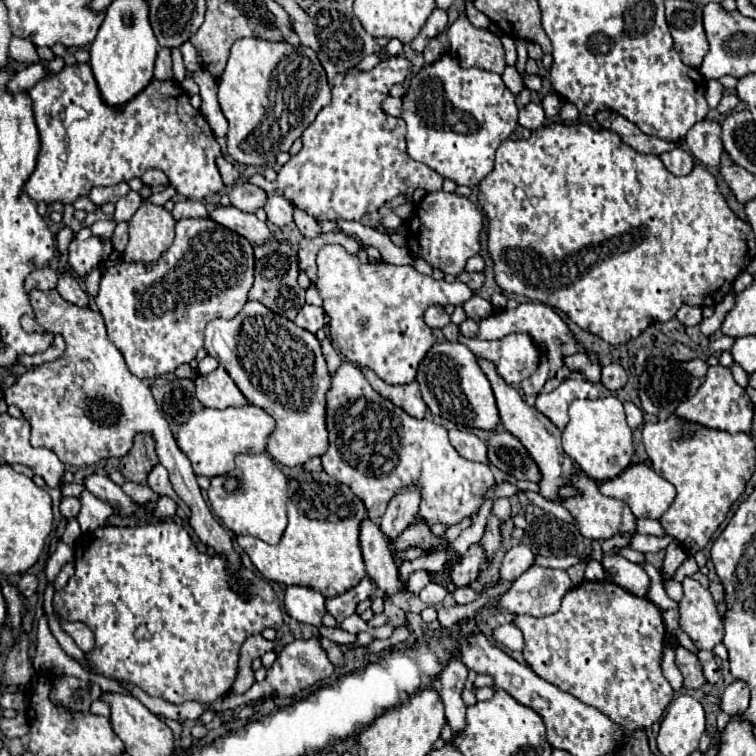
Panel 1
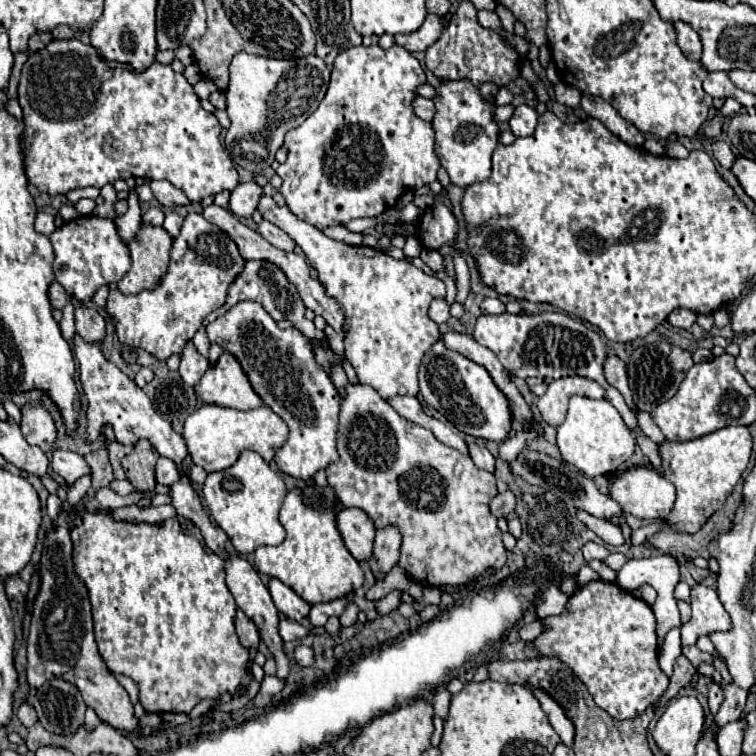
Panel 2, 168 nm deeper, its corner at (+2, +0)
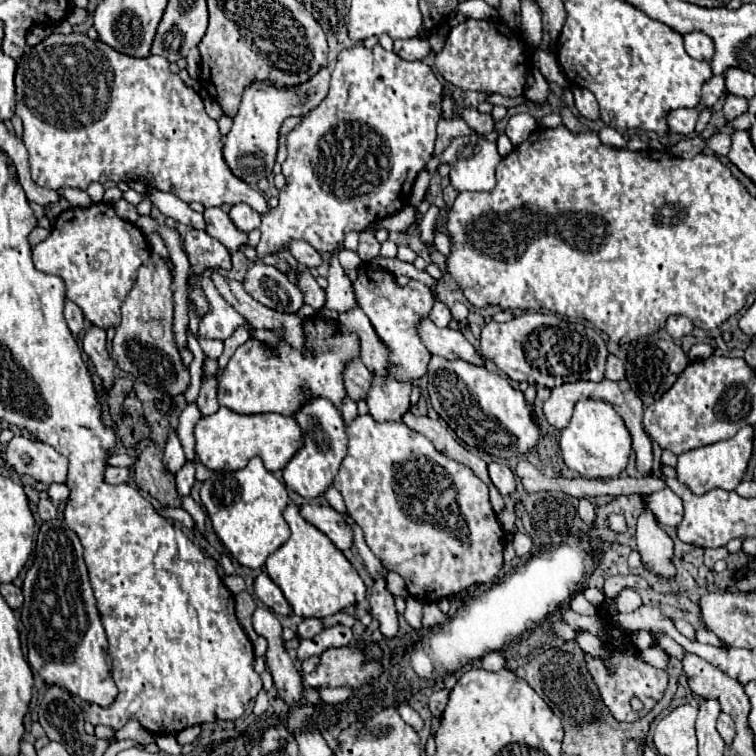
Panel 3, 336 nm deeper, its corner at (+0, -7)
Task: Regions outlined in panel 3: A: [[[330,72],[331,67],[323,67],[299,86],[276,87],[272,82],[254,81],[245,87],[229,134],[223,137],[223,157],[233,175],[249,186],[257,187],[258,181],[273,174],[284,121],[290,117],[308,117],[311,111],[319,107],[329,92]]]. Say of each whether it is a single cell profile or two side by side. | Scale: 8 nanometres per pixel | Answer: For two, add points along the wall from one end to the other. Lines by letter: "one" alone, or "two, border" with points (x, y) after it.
A: one

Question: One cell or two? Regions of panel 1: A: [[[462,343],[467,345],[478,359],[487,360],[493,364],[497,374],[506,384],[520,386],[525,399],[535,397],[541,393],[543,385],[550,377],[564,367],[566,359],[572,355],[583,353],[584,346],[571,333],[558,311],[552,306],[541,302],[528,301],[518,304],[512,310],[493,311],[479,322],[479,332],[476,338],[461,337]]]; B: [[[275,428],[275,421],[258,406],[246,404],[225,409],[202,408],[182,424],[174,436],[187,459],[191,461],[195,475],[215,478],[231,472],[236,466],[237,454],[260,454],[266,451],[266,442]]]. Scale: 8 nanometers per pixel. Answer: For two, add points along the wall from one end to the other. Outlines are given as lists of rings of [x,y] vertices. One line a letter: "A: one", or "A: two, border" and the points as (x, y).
A: two, border (476, 338), (492, 340), (522, 333), (531, 340), (540, 360), (520, 385)
B: one

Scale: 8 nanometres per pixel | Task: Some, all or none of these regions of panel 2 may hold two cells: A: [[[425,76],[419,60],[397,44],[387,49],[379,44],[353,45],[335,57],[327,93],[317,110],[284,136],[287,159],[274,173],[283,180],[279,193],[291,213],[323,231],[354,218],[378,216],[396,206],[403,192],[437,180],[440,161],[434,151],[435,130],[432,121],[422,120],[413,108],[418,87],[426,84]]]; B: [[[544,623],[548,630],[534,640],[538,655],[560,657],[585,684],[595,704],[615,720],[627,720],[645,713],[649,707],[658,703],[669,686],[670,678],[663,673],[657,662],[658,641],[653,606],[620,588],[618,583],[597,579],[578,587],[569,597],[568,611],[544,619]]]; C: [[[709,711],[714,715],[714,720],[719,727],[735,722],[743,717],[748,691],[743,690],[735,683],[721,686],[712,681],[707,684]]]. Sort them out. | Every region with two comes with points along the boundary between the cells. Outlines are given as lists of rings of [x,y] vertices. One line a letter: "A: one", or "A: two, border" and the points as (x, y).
A: one
B: one
C: two, border (724, 686), (723, 701), (713, 714)

